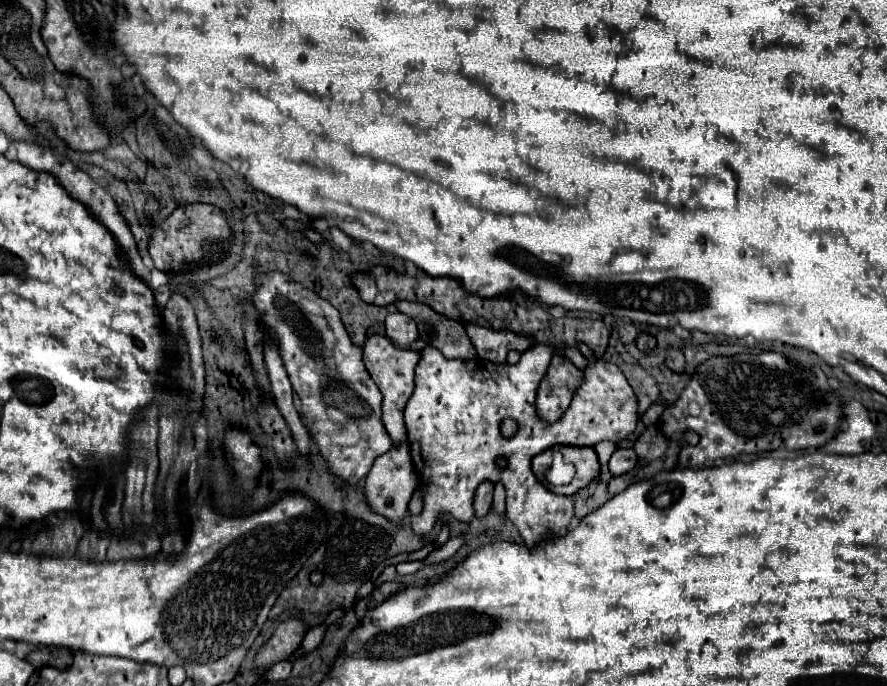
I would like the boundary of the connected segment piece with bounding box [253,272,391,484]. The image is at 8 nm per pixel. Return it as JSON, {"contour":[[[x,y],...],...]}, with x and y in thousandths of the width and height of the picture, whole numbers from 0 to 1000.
{"contour":[[[301,397],[287,402],[285,443],[290,446],[299,484],[312,484],[315,490],[315,510],[330,569],[337,577],[342,609],[346,612],[351,633],[357,641],[364,668],[371,673],[373,688],[384,694],[391,706],[402,706],[418,685],[423,668],[441,653],[441,638],[430,612],[430,571],[409,531],[407,507],[400,507],[396,501],[382,455],[369,437],[357,431],[353,423],[346,423],[339,414],[330,411],[319,397]]]}

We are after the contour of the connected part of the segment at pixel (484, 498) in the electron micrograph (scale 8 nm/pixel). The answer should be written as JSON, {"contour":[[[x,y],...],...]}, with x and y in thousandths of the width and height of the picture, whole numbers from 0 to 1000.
{"contour":[[[545,703],[536,720],[536,749],[547,752],[549,743],[554,741],[554,732],[556,732],[556,706]]]}

